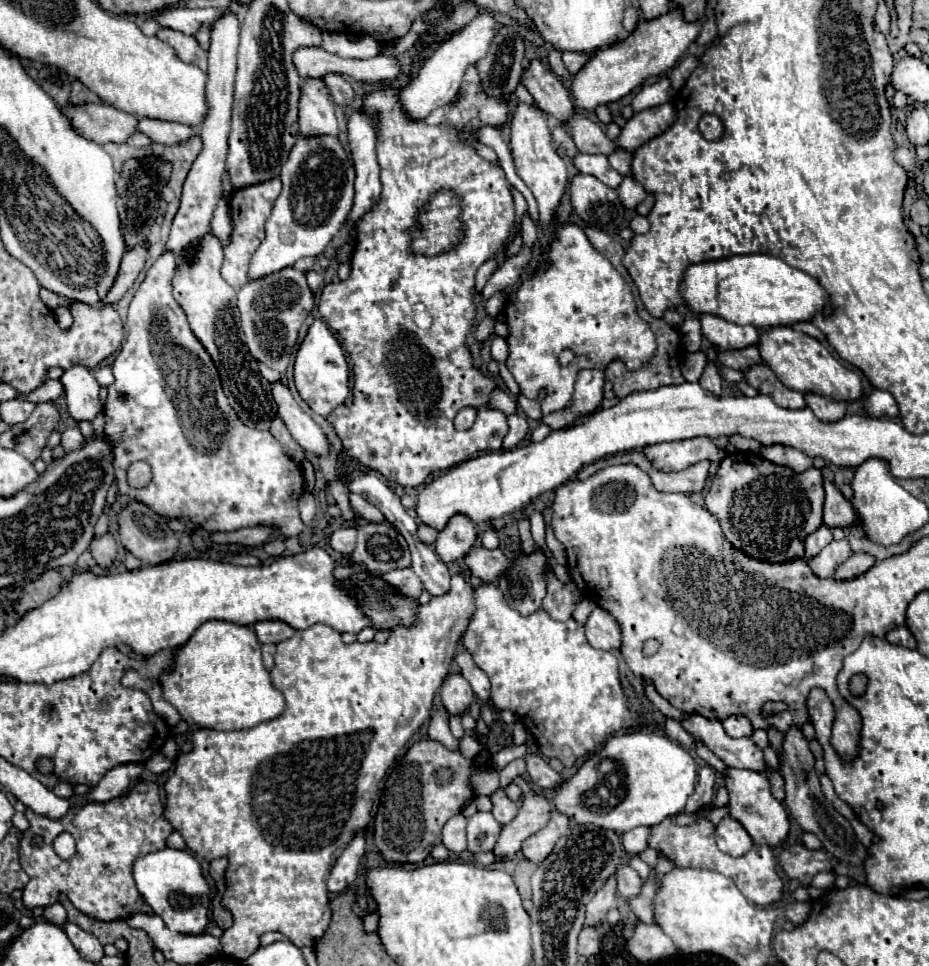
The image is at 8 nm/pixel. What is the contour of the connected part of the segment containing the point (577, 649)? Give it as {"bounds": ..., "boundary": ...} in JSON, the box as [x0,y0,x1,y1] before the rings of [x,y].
{"bounds":[462,584,634,768],"boundary":[[[482,584],[474,592],[476,614],[462,638],[474,664],[490,678],[492,704],[498,710],[512,710],[518,714],[526,730],[532,732],[538,750],[546,758],[558,758],[566,768],[574,766],[578,758],[598,750],[614,732],[634,724],[634,712],[628,708],[624,688],[618,676],[618,660],[612,652],[596,650],[584,636],[584,626],[576,620],[558,622],[544,610],[530,616],[520,616],[508,608],[496,584]]]}

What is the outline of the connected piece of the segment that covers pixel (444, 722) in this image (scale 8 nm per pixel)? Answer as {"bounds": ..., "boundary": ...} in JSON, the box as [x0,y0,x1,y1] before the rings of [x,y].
{"bounds":[428,708,458,750],"boundary":[[[444,708],[438,710],[438,712],[432,716],[428,734],[430,734],[432,740],[438,740],[438,742],[444,744],[448,750],[458,750],[458,740],[452,736],[452,732],[450,732],[450,728],[448,728],[448,714],[446,714]]]}

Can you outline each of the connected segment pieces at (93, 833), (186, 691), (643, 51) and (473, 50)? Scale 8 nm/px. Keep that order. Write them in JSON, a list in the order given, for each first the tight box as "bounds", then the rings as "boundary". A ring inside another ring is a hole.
[{"bounds":[20,782,172,922],"boundary":[[[138,782],[126,794],[128,796],[118,796],[108,802],[88,802],[70,808],[60,820],[40,816],[26,808],[30,828],[20,840],[20,866],[30,876],[22,894],[26,908],[50,906],[56,902],[56,896],[64,892],[82,914],[94,920],[112,922],[128,920],[134,914],[154,914],[136,890],[132,864],[138,856],[166,848],[172,826],[162,816],[162,802],[154,782]],[[60,832],[70,832],[76,840],[76,854],[70,860],[62,860],[52,848]],[[36,834],[44,836],[44,846],[40,848],[32,846],[32,836]]]},{"bounds":[160,620,286,730],"boundary":[[[210,620],[202,624],[194,636],[178,652],[174,670],[160,678],[164,698],[180,712],[182,720],[212,730],[244,730],[260,722],[278,718],[286,710],[284,694],[272,684],[270,672],[262,664],[260,642],[250,626],[240,626],[226,620]]]},{"bounds":[572,8,702,110],"boundary":[[[672,8],[668,14],[656,20],[638,22],[638,26],[628,34],[628,38],[598,50],[572,78],[572,96],[576,108],[594,110],[600,104],[610,104],[630,94],[634,88],[642,86],[648,76],[668,74],[676,66],[680,56],[686,52],[690,42],[696,40],[700,28],[702,20],[686,22],[680,8]]]},{"bounds":[398,10,502,120],"boundary":[[[488,10],[484,14],[478,14],[468,26],[464,26],[456,36],[452,36],[450,40],[446,40],[444,44],[440,44],[434,54],[424,62],[424,68],[420,68],[420,72],[416,74],[416,78],[402,88],[398,104],[402,106],[402,110],[412,118],[412,120],[422,120],[426,118],[432,110],[446,106],[452,102],[452,98],[456,96],[456,92],[460,90],[460,82],[462,76],[466,72],[468,66],[474,66],[480,58],[486,56],[488,46],[494,42],[498,30],[502,28],[502,24],[494,18],[494,14]]]}]

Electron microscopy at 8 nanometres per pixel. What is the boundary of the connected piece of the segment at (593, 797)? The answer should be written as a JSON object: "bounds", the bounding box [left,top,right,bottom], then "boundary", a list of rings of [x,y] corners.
{"bounds":[552,732,698,834],"boundary":[[[630,732],[622,736],[612,736],[602,750],[586,758],[586,762],[576,770],[576,774],[564,780],[552,796],[552,804],[558,812],[566,814],[576,824],[596,824],[618,834],[628,832],[636,826],[656,826],[664,818],[684,810],[688,796],[694,792],[698,770],[694,758],[678,742],[660,734]]]}

